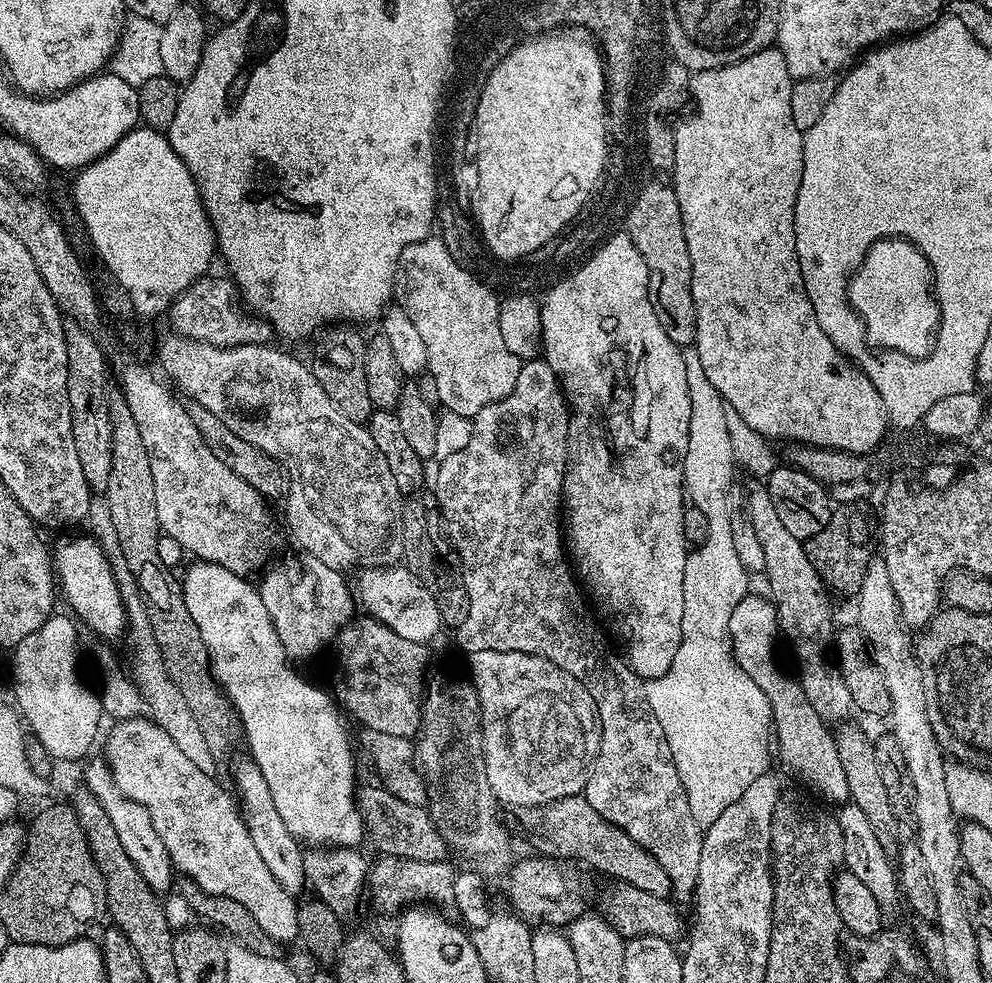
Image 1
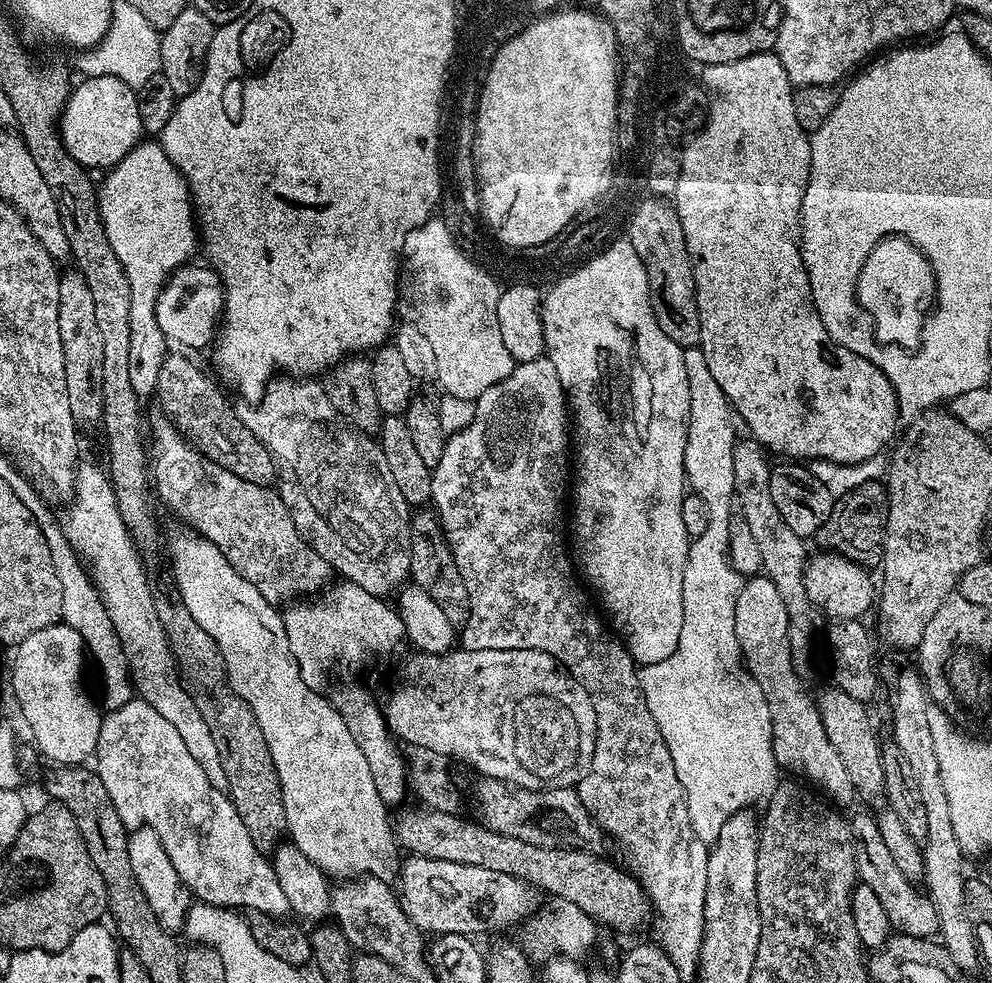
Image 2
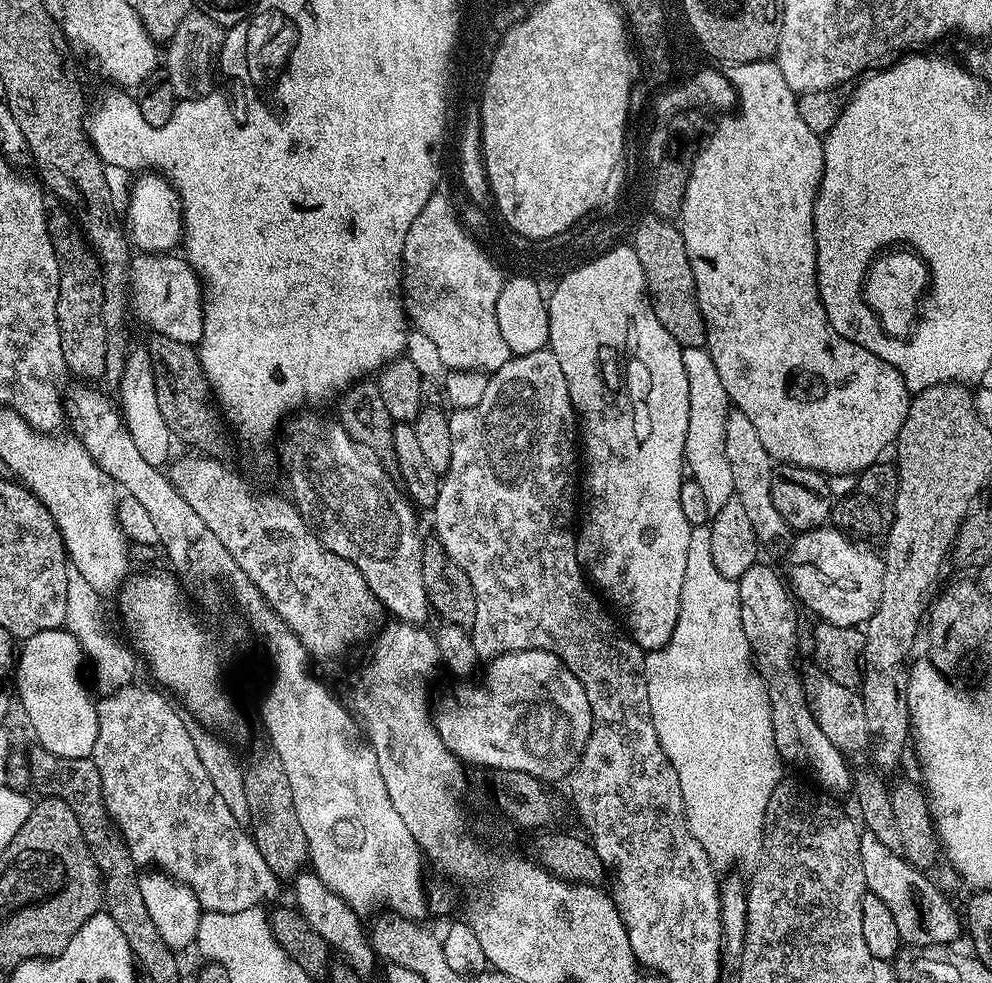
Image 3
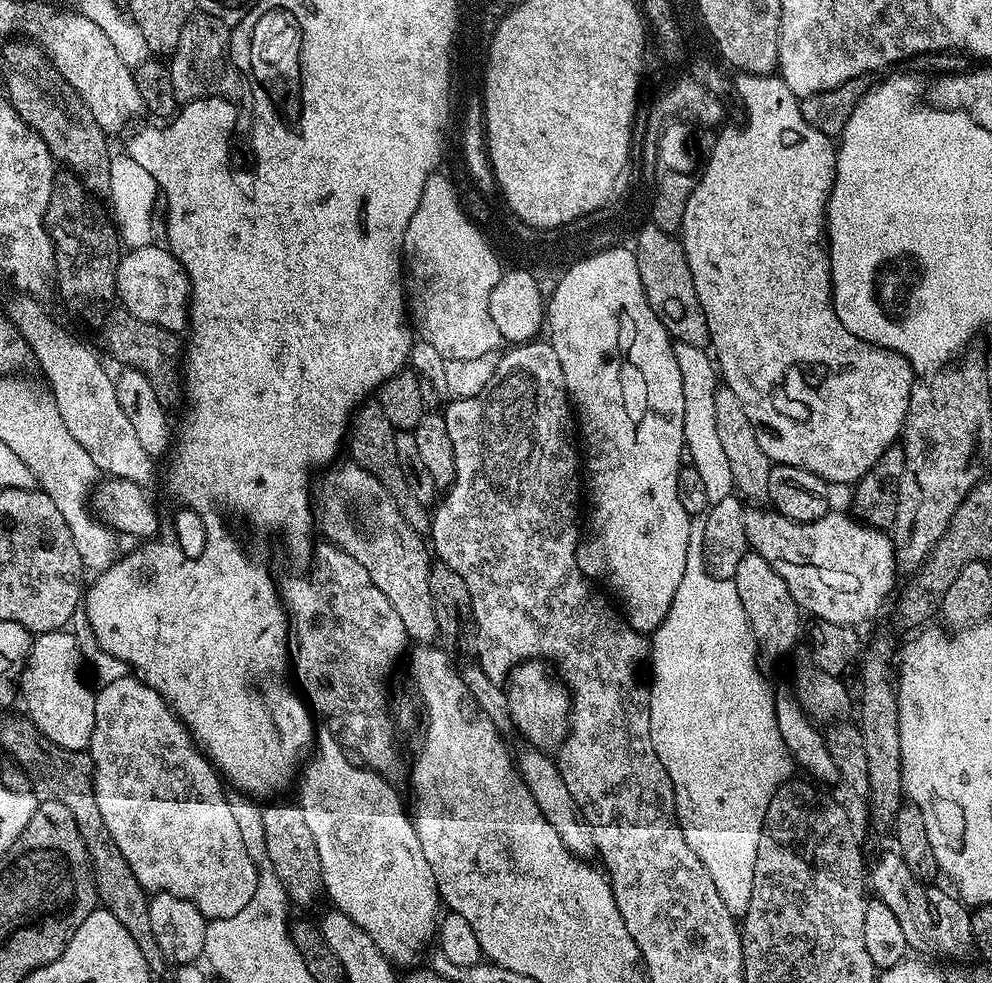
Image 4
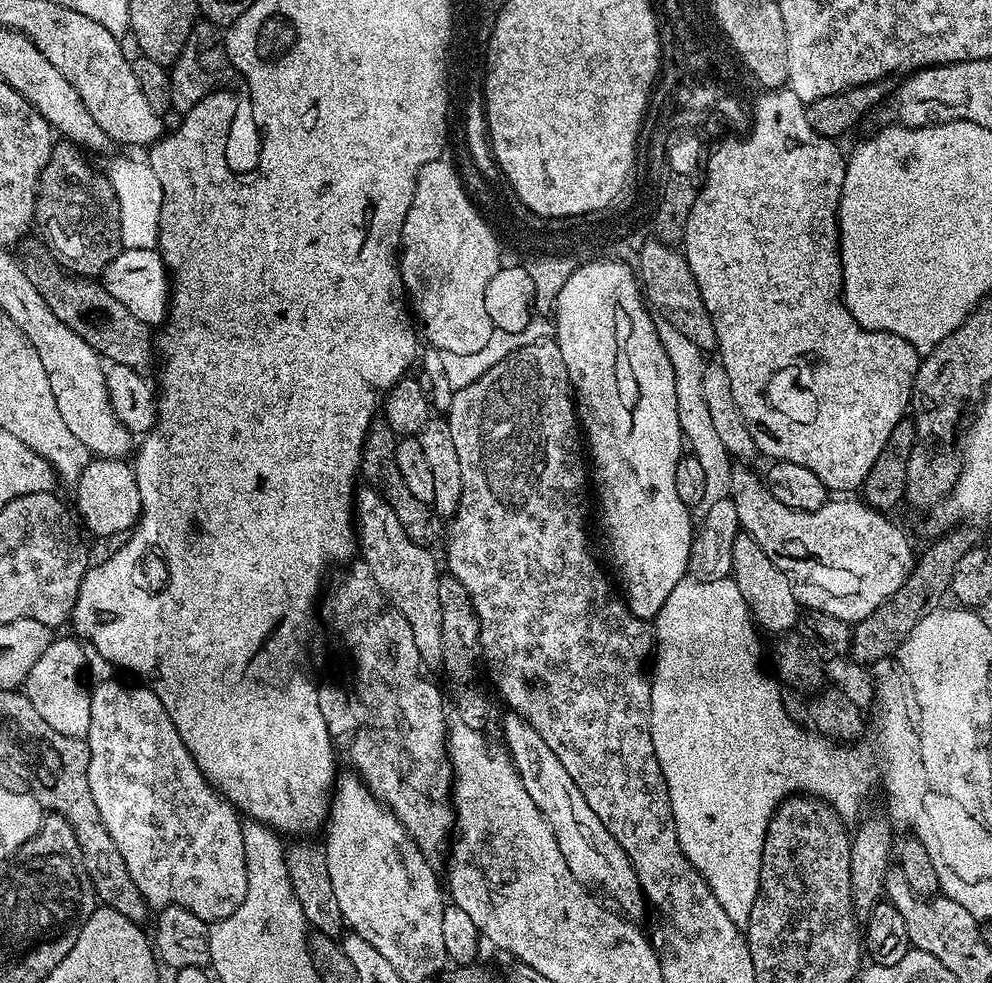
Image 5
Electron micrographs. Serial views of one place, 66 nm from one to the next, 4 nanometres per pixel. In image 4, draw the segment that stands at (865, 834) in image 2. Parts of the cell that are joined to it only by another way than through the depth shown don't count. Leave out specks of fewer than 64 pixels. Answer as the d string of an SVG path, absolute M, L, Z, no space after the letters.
M889 850L885 856L880 856L876 860L876 865L870 868L870 888L886 906L890 906L890 911L898 918L902 925L902 931L906 934L906 942L913 953L924 958L932 956L945 956L948 960L960 960L963 956L973 955L974 934L972 933L972 917L969 909L951 891L943 892L940 888L932 888L931 883L923 880L916 880L914 874L906 867L906 862L902 862L899 852Z

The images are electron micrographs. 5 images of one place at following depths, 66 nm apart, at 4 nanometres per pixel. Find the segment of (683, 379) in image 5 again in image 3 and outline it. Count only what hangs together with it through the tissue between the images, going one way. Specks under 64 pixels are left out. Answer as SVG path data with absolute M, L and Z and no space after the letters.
M707 347L685 348L682 354L682 366L686 366L686 374L690 382L690 422L686 426L684 463L691 479L696 480L698 486L702 486L706 502L710 502L710 506L715 510L733 496L734 490L730 462L726 462L726 418L730 411L730 401L726 394L726 386L722 386L722 378L718 378L718 366L714 366L714 358L710 358Z

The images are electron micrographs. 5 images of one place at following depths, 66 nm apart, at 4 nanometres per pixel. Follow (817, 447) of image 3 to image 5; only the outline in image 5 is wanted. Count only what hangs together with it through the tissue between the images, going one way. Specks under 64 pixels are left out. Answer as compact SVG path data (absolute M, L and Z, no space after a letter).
M788 87L780 92L780 96L764 96L764 100L760 100L756 136L751 136L750 143L727 144L724 152L720 151L709 158L704 184L688 215L682 251L694 274L694 282L698 282L702 302L706 302L706 310L714 322L716 348L720 352L718 363L730 378L734 402L738 402L738 410L742 410L742 418L746 418L757 453L764 455L765 452L772 456L768 458L773 461L798 462L798 466L806 466L806 470L818 474L818 478L833 493L852 494L855 493L852 492L855 488L856 491L863 489L864 480L870 474L870 466L874 466L874 458L882 454L882 446L886 446L886 438L890 438L894 426L905 419L912 402L912 387L922 356L914 346L910 346L910 342L906 342L906 338L889 332L871 332L858 326L844 304L838 206L848 166L845 153L840 153L840 144L835 139L818 134L806 120L806 112L806 106L798 94L791 92Z

